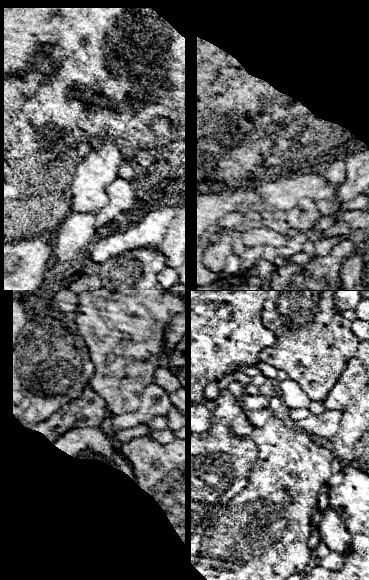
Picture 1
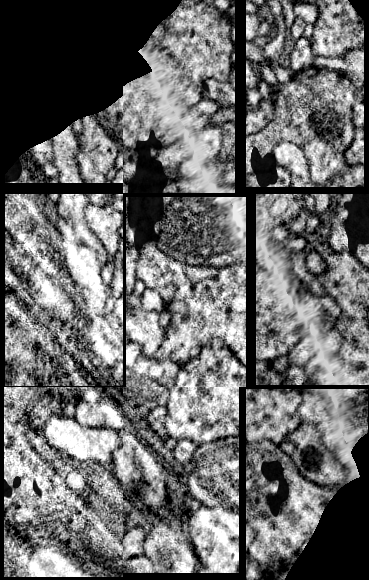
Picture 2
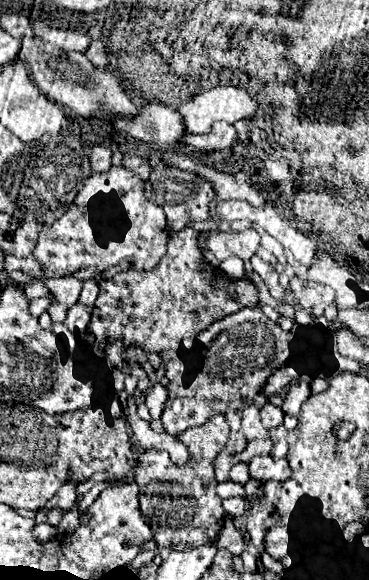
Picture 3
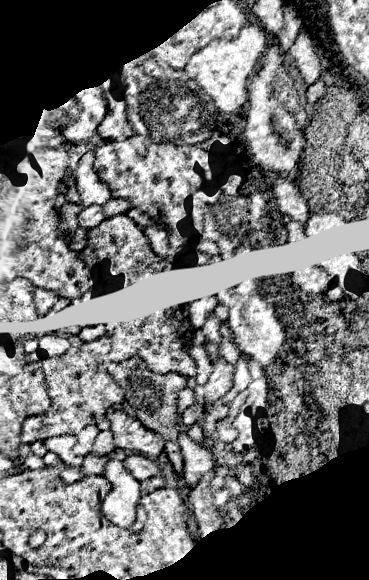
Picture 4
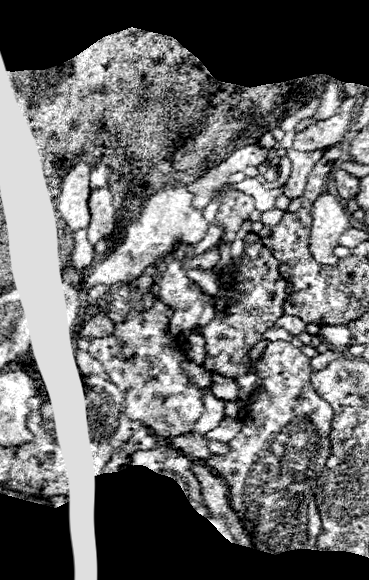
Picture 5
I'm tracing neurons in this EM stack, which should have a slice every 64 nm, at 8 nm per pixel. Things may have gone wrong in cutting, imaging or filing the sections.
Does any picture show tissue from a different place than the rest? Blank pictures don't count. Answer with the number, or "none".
none

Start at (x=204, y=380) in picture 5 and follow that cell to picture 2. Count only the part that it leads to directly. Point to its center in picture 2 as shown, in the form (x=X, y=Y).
(x=299, y=355)

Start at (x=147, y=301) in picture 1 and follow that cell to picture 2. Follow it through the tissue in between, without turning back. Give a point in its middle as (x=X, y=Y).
(x=214, y=392)

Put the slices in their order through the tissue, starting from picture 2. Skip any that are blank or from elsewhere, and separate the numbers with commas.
2, 3, 1, 4, 5

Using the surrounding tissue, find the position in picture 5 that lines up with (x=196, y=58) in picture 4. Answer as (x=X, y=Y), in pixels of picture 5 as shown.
(x=9, y=442)

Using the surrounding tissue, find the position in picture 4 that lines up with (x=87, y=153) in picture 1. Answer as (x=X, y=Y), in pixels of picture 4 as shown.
(x=361, y=257)

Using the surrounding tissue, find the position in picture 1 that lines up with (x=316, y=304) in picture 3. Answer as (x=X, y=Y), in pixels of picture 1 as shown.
(x=313, y=215)

